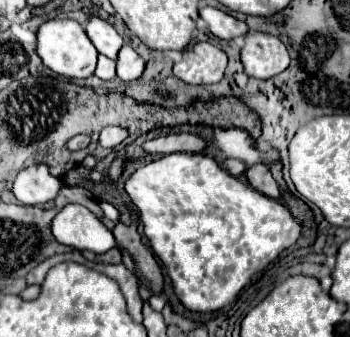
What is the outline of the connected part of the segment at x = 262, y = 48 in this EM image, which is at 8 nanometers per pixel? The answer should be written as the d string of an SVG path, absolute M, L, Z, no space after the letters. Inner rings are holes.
M248 32L244 36L244 48L240 52L244 72L252 78L272 78L288 68L288 48L270 34Z

